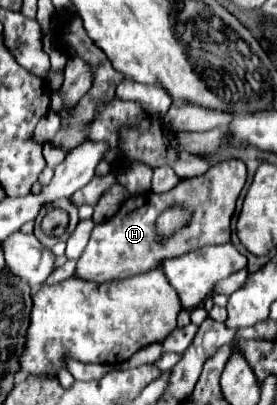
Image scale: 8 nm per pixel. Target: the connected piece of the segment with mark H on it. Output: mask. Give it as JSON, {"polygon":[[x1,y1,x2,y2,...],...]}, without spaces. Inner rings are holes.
{"polygon":[[226,160,208,168,202,176,180,182,170,192,148,192,128,198,110,220,94,226,92,238,76,264,74,276,94,282,124,280,160,266,166,258,188,254,206,244,230,242,230,220,236,208,238,192,242,192,246,178,247,168,242,160],[172,200,180,200,180,204,192,212,190,220,170,236,156,236,156,218,164,210,172,208]]}

